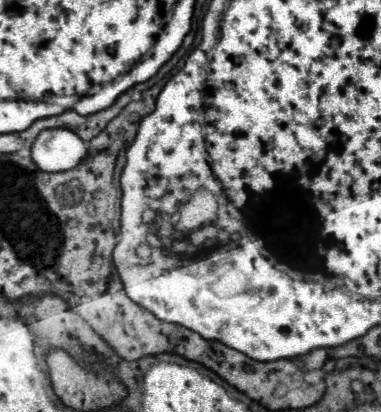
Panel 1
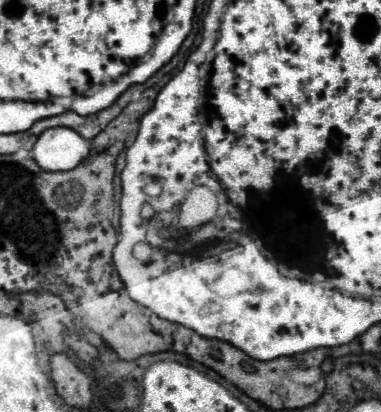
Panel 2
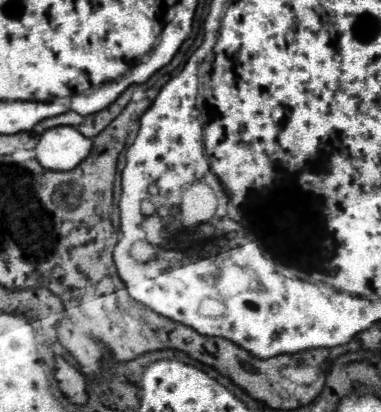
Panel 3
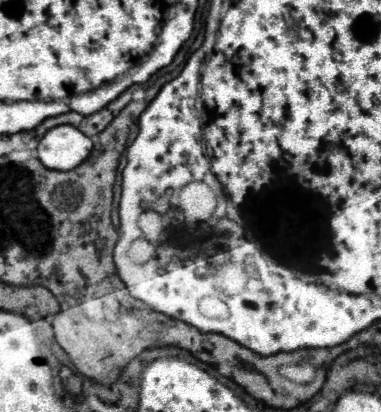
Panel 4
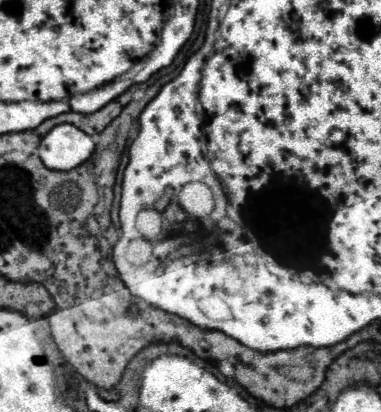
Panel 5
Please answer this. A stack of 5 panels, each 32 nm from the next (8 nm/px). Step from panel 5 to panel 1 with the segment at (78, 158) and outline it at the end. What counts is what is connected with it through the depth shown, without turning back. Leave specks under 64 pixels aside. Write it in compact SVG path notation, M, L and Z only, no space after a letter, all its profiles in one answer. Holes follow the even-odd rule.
M52 128L38 134L30 152L40 170L62 172L80 164L88 154L88 144L68 128Z

